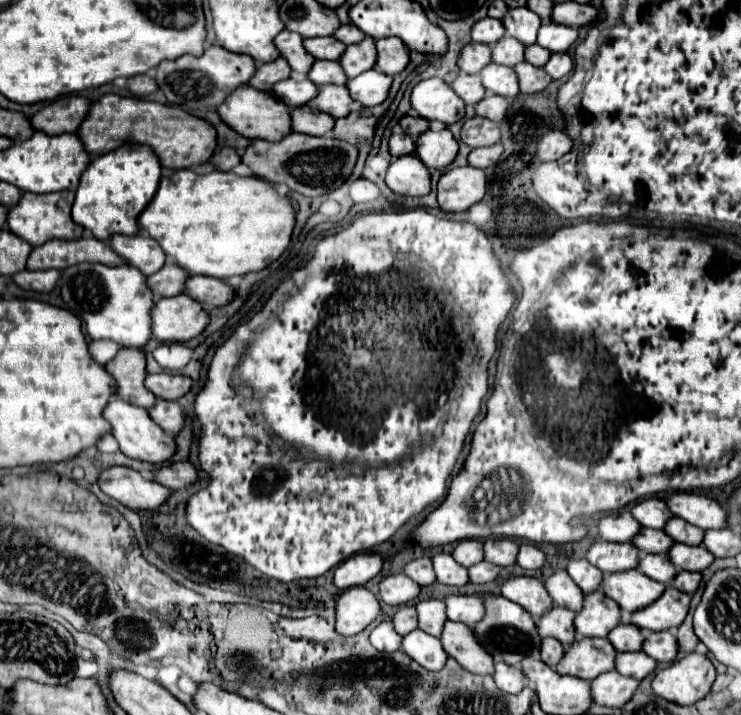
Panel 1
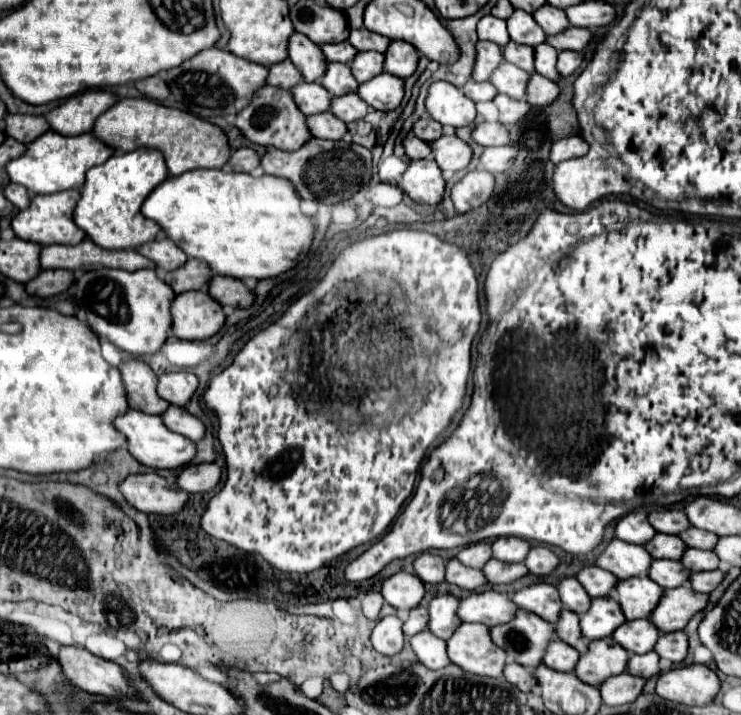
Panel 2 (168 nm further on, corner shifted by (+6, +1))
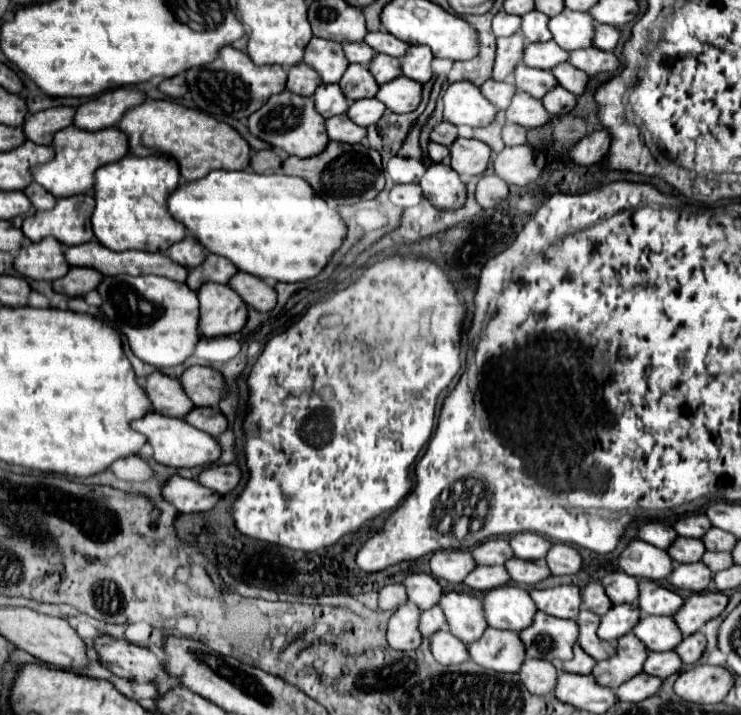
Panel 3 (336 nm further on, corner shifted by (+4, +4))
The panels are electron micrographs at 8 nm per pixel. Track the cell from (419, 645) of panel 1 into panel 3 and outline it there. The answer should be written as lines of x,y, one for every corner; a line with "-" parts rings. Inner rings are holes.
440,630
432,636
432,654
440,664
462,664
470,658
466,642
458,640
448,630

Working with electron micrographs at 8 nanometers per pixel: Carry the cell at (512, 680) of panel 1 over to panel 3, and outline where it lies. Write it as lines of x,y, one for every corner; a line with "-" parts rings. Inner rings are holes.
526,658
520,670
520,676
524,680
524,686
532,694
550,694
554,692
554,686
556,686
556,678
558,678
556,672
558,670
548,660

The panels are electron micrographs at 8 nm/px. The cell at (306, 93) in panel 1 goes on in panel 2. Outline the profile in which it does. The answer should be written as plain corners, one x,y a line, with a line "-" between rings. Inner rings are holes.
296,83
290,89
294,103
304,115
314,115
320,111
328,111
330,105
330,93
320,83

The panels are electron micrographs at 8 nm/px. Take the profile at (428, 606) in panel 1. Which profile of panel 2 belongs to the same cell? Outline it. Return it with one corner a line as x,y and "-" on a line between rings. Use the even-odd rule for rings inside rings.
442,595
442,597
434,597
428,605
428,629
440,637
440,639
448,639
456,627
460,625
460,619
454,617
454,609
458,609
458,599
452,595

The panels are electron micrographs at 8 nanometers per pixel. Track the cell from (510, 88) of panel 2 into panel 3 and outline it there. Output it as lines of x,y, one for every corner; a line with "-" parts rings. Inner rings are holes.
520,64
520,68
516,68
512,82
516,84
518,90
542,98
546,96
552,88
558,86
558,80
554,78
554,74
550,70
538,70
538,68
530,68
526,64

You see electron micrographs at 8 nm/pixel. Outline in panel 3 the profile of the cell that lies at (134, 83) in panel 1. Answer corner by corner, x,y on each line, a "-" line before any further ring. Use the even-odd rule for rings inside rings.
178,74
174,78
168,78
164,82
158,84
158,90
164,92
166,96
172,96
172,98
180,98
188,92
188,84
186,84
186,76
184,74

